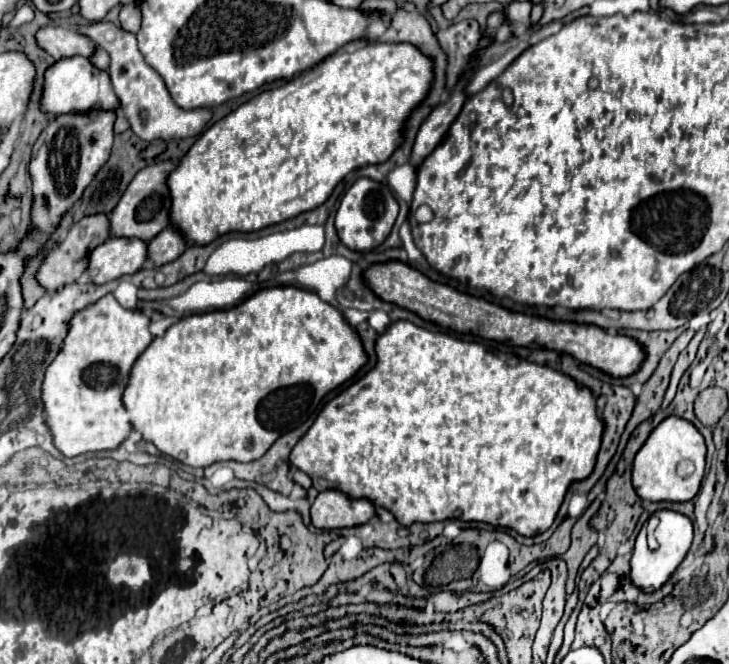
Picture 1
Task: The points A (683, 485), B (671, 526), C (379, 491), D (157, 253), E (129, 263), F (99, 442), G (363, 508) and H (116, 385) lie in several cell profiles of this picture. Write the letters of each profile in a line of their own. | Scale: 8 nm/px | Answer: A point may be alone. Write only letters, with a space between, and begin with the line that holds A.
A
B
C
D
E
F H
G

